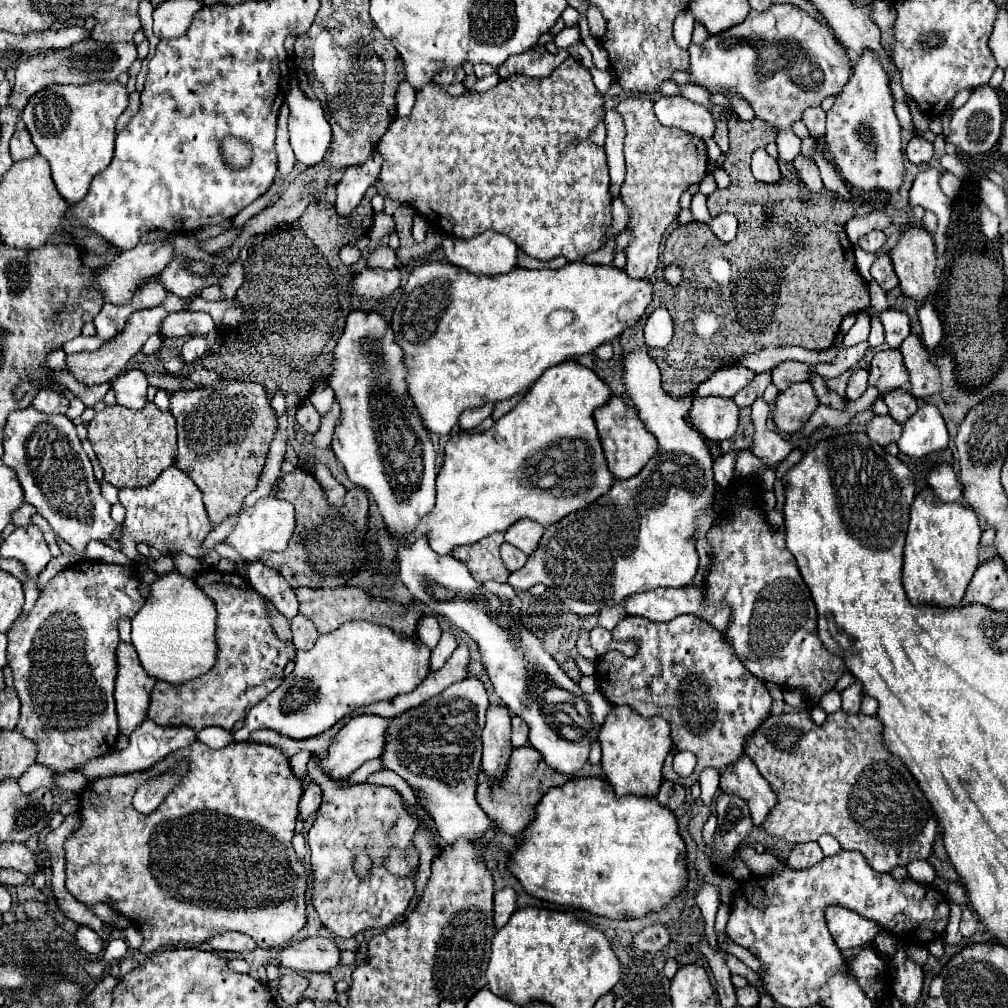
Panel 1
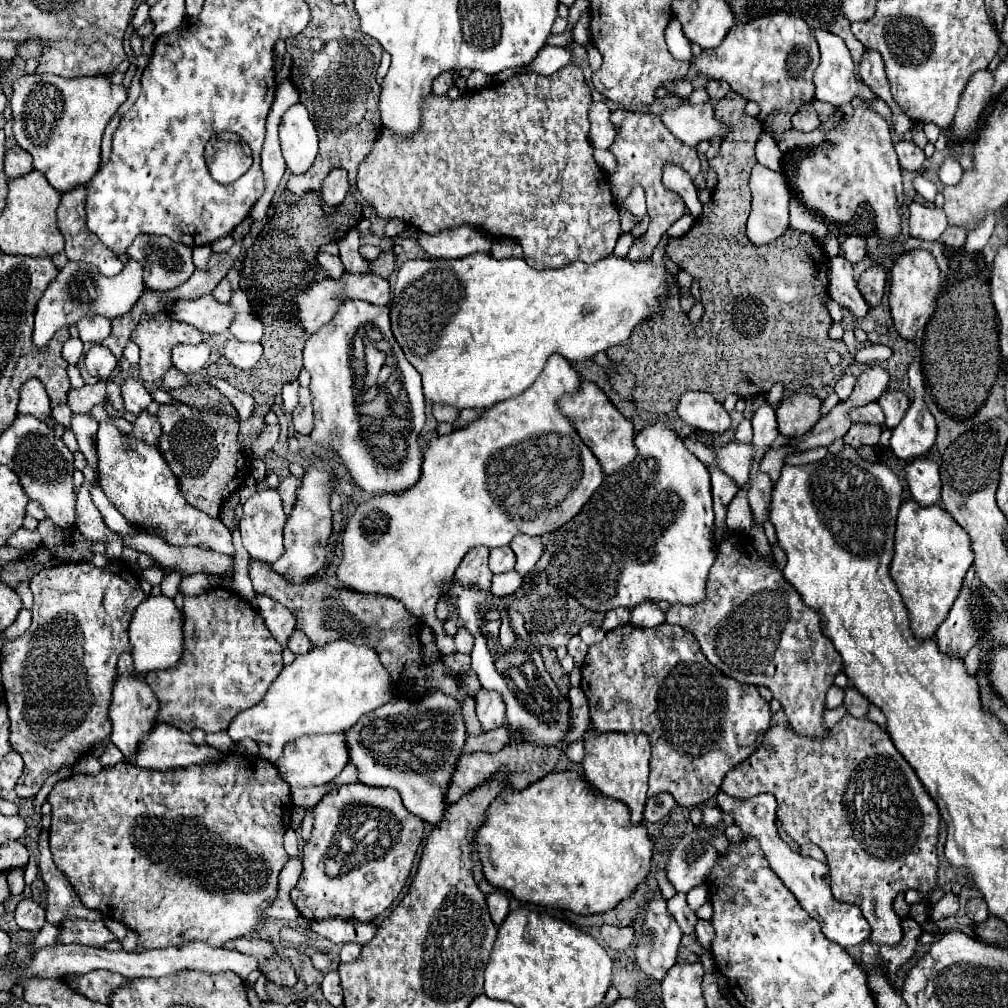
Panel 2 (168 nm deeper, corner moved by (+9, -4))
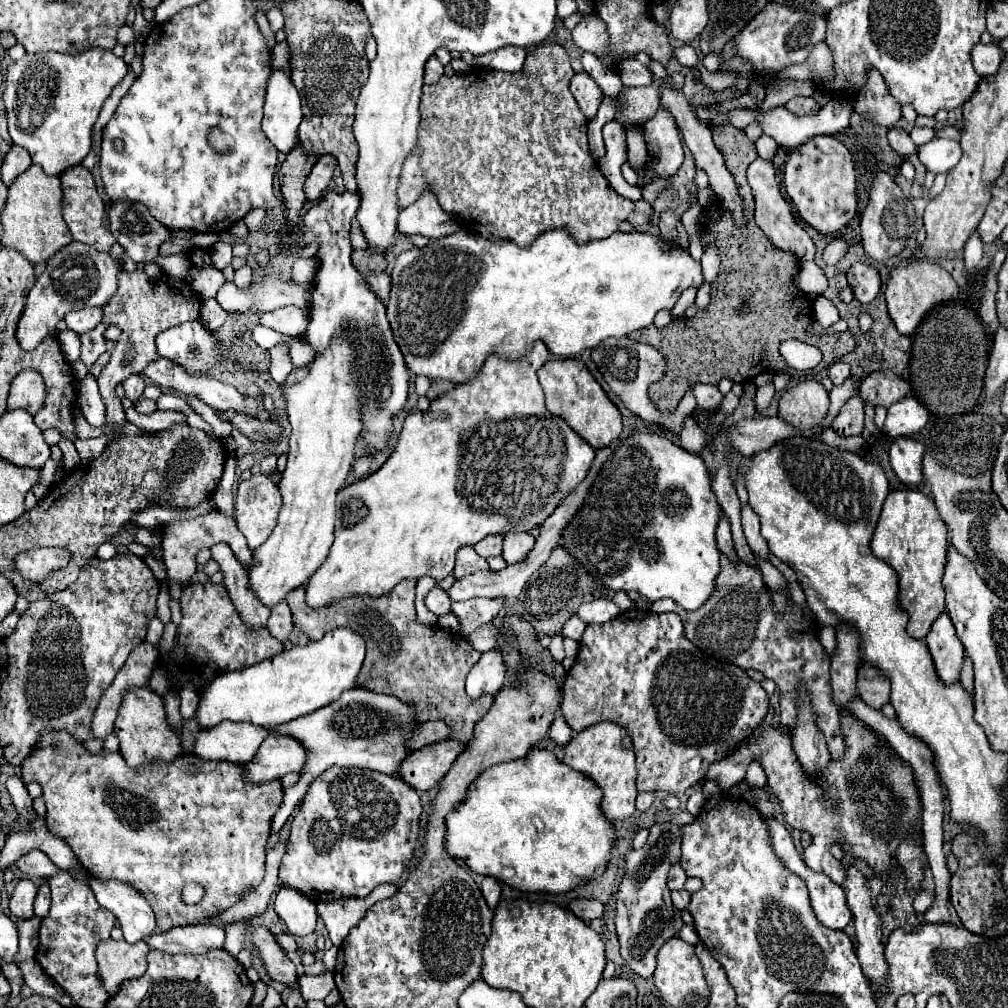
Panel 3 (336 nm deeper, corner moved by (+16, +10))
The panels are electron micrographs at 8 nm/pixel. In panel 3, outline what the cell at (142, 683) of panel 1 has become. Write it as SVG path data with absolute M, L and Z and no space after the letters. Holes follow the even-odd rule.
M148 686L128 690L122 698L118 718L114 722L114 732L120 740L120 754L128 762L130 768L142 766L152 760L174 760L182 754L180 740L174 736L174 732L166 724L164 716L164 702L162 696L150 690Z

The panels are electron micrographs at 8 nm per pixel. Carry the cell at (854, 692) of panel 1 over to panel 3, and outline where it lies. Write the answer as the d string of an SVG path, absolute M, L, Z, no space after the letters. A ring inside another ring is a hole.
M860 664L858 668L858 696L872 706L874 710L880 710L884 704L888 704L890 684L884 676L876 672L870 664Z

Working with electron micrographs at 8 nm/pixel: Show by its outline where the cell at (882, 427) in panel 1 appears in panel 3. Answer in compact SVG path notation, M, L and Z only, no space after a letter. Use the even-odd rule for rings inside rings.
M854 396L842 406L840 414L832 422L832 428L840 436L858 436L862 432L862 420L864 420L864 402L858 396Z

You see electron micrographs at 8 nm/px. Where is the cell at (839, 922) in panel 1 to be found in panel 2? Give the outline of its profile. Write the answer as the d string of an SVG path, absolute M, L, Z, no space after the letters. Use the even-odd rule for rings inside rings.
M719 792L717 794L717 806L723 810L723 812L729 812L735 816L735 824L743 830L745 838L755 838L759 844L761 844L761 850L765 854L765 858L769 860L771 868L775 870L775 874L781 878L781 882L795 894L795 898L801 902L801 906L809 912L811 918L815 918L819 924L821 924L821 930L823 934L843 946L843 948L849 948L849 946L855 946L855 944L861 944L869 938L871 934L871 928L865 920L865 916L861 914L861 908L855 908L855 904L845 904L845 902L839 902L835 900L835 896L831 894L831 888L829 888L829 878L827 878L827 866L813 860L813 858L807 858L807 856L801 856L797 850L793 850L787 842L781 840L779 832L777 832L777 802L771 794L757 794L749 800L737 800L725 792Z

